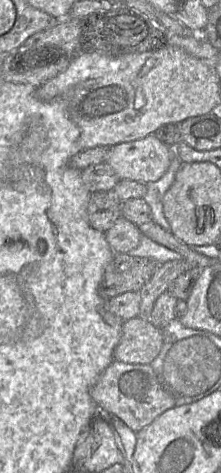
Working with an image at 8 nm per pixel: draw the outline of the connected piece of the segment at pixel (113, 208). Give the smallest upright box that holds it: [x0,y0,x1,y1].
[87,190,122,233]

